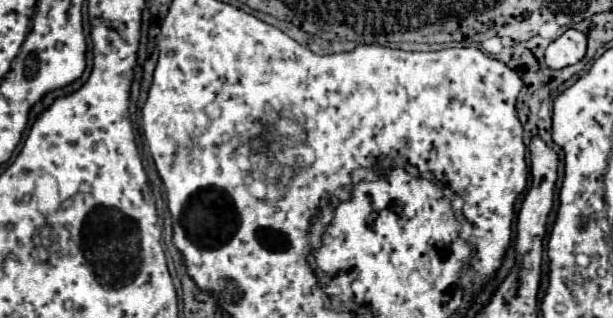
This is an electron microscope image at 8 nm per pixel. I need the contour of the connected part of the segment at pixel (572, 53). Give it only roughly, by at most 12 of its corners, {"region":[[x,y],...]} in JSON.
{"region":[[566,30],[546,48],[546,64],[564,68],[586,54],[586,36]]}

